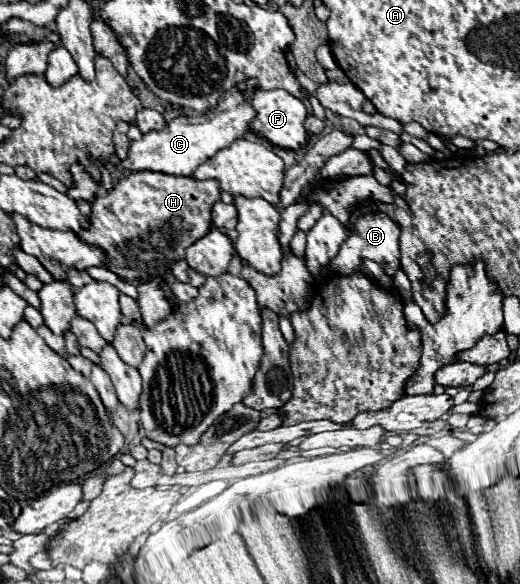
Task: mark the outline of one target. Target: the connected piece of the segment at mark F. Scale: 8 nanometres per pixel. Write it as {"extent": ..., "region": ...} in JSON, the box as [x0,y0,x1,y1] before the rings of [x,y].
{"extent":[251,89,307,149],"region":[[[271,89],[271,91],[257,91],[253,97],[253,107],[257,111],[257,117],[253,119],[251,129],[259,135],[263,135],[267,141],[271,141],[273,145],[279,145],[283,149],[301,149],[307,143],[307,131],[303,127],[305,117],[307,117],[307,109],[303,105],[301,99],[293,97],[291,93],[285,93],[285,89]]]}

